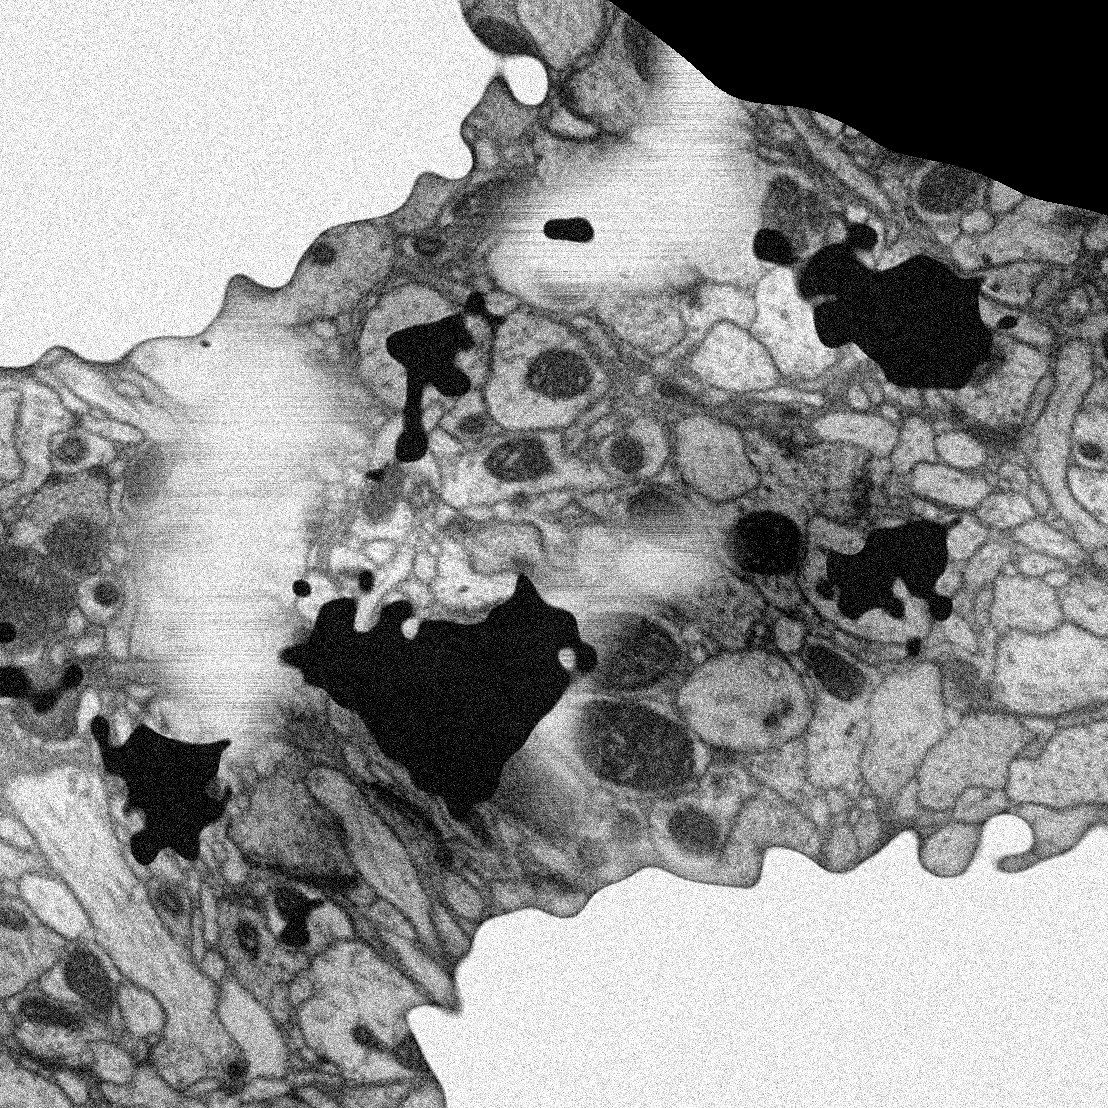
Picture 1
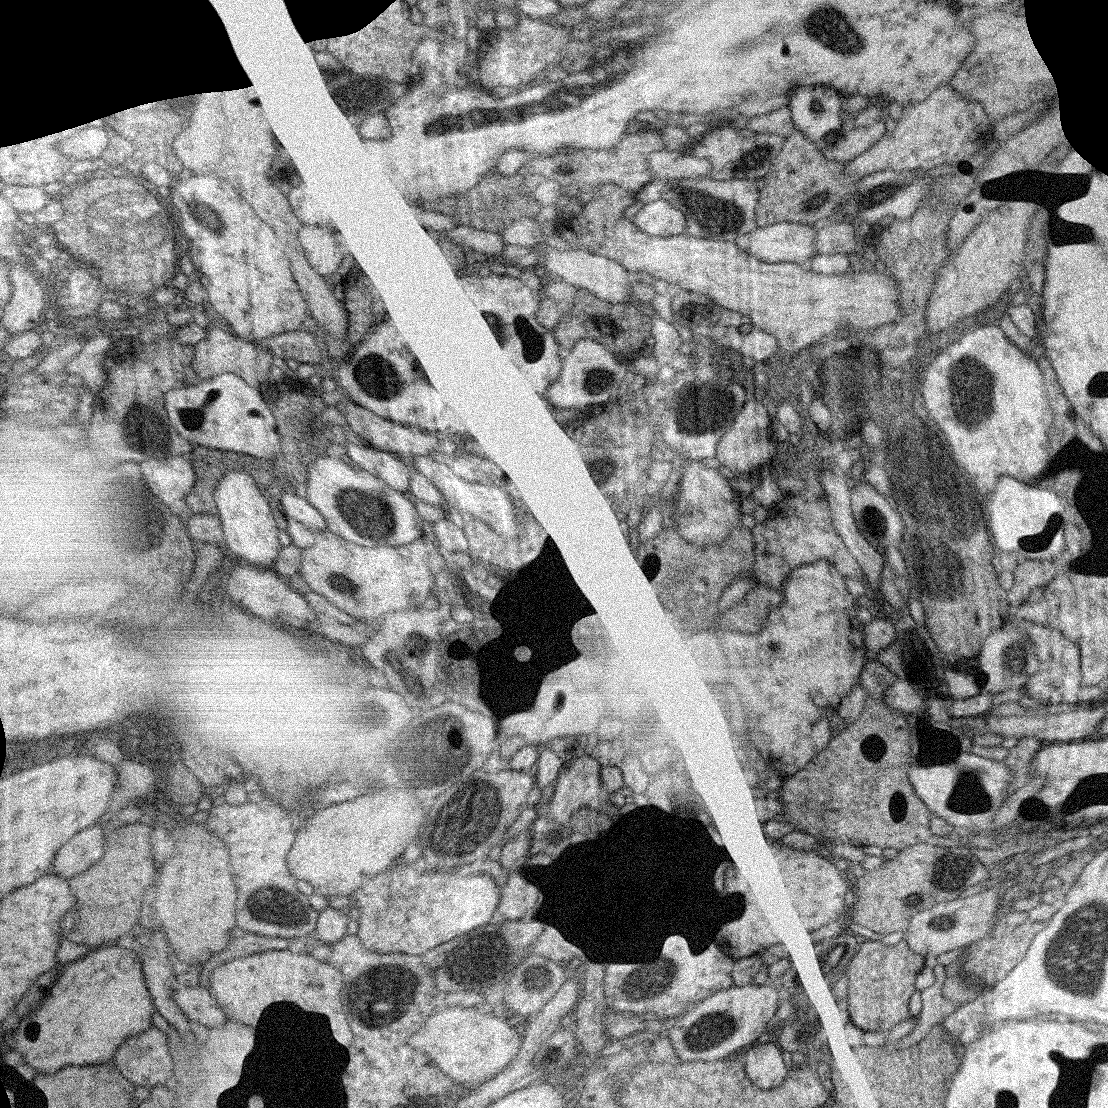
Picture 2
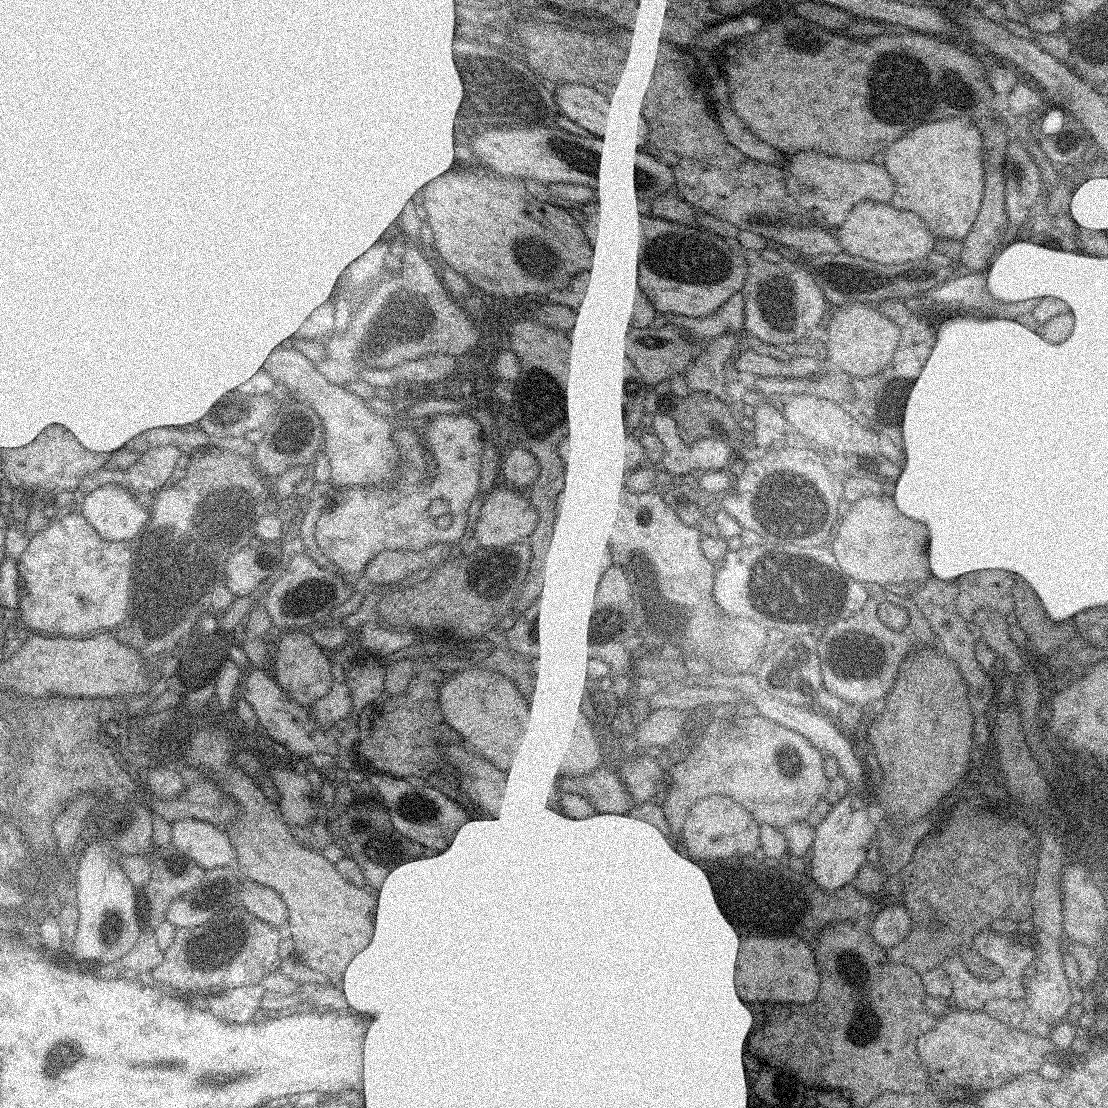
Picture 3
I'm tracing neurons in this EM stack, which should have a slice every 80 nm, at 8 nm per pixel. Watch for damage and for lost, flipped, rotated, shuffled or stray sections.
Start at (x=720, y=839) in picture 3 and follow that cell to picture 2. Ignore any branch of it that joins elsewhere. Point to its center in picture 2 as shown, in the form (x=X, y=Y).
(x=357, y=505)

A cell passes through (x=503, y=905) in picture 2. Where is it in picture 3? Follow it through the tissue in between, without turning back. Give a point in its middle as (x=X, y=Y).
(x=769, y=424)

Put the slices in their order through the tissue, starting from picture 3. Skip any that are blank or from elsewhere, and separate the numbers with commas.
3, 1, 2

